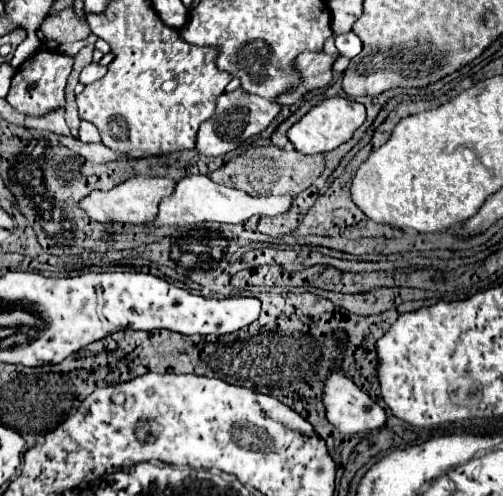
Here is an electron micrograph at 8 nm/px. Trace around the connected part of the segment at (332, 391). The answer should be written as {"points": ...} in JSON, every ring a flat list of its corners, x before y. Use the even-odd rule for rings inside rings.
{"points":[[335,370,327,378,323,402,329,422,341,434,379,430,385,424,385,410,345,378,341,370]]}

